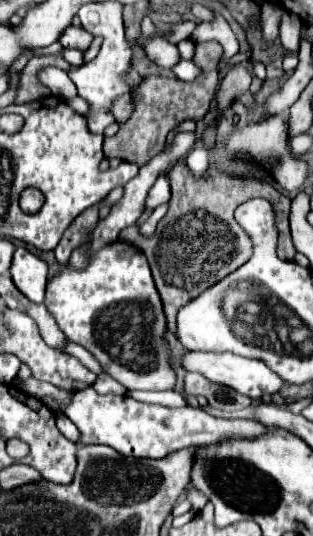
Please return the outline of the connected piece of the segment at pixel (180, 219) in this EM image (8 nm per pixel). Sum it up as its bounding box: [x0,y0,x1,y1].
[124,162,296,334]

